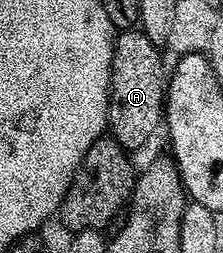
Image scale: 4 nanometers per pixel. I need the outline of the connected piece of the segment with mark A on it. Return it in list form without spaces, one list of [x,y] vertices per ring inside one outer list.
[[[123,30],[116,35],[115,45],[113,46],[113,62],[111,63],[111,93],[109,94],[109,106],[107,107],[107,127],[112,140],[116,140],[125,150],[131,148],[143,148],[147,144],[147,139],[155,132],[155,127],[160,127],[161,121],[165,116],[165,68],[163,72],[163,60],[159,57],[161,52],[160,45],[149,42],[147,35],[141,30]]]

